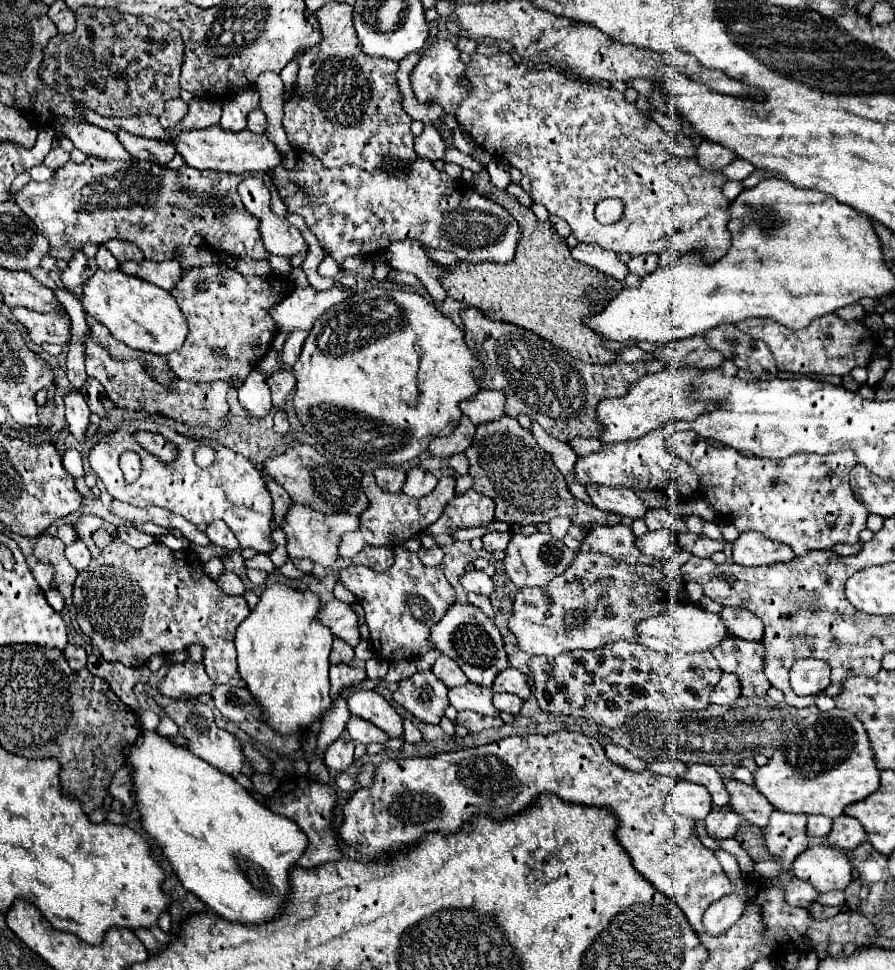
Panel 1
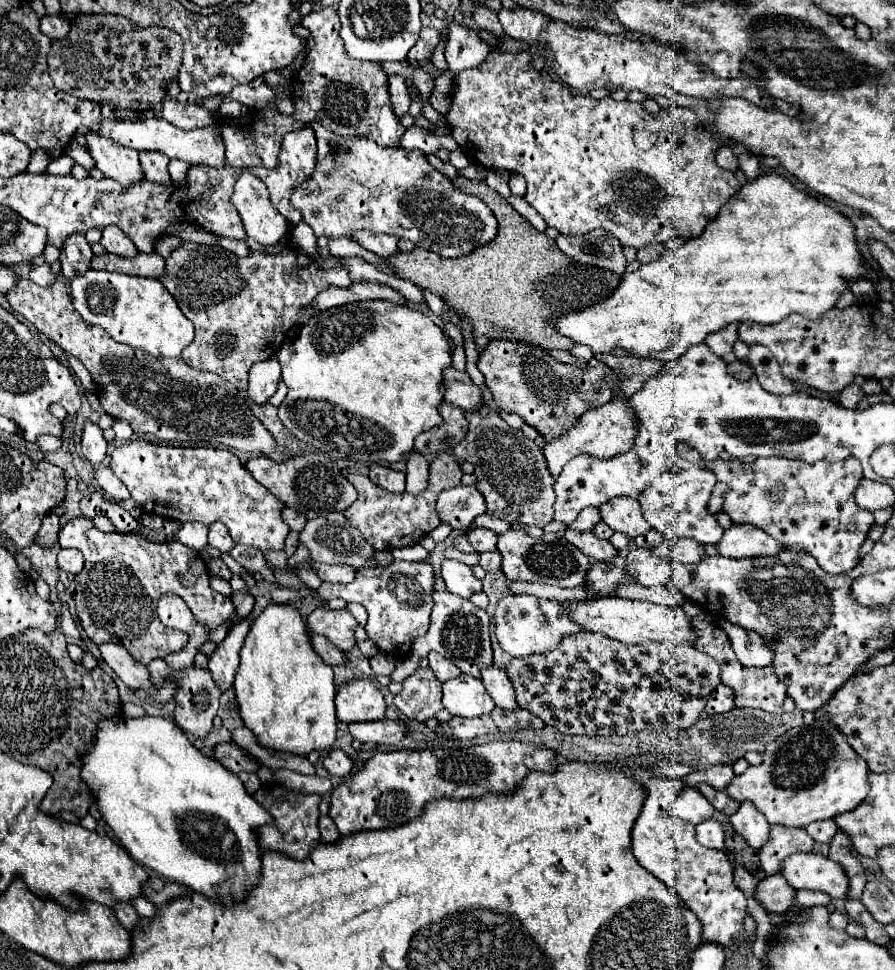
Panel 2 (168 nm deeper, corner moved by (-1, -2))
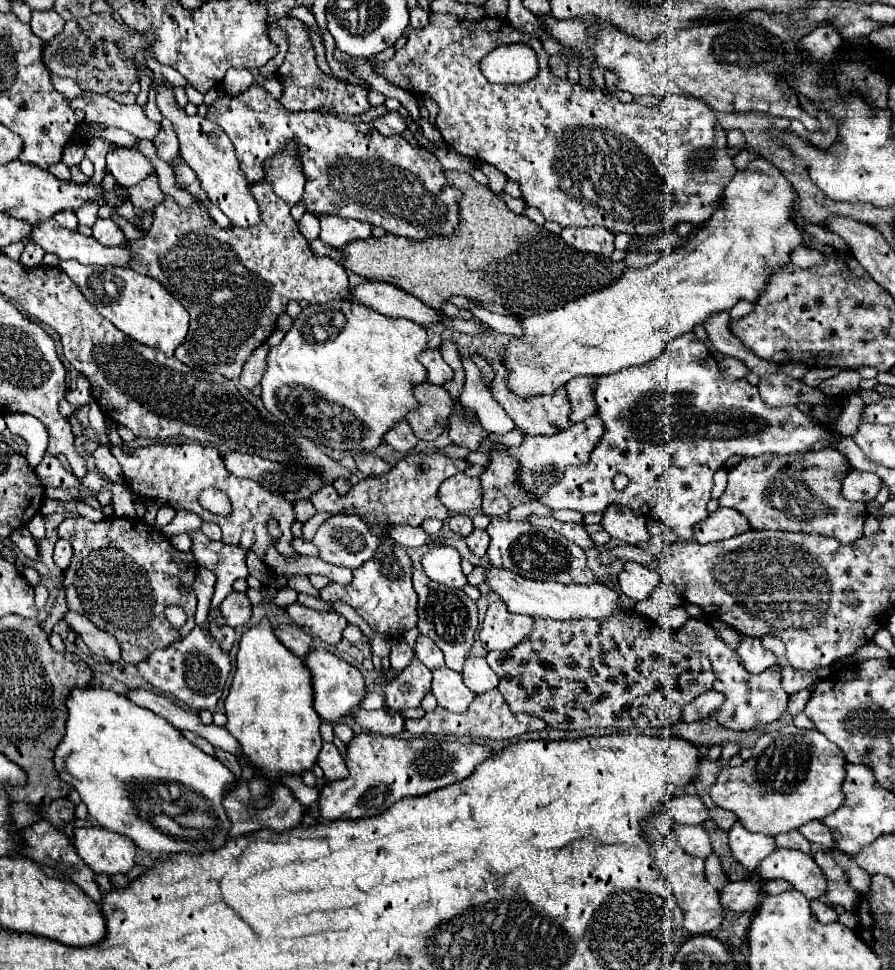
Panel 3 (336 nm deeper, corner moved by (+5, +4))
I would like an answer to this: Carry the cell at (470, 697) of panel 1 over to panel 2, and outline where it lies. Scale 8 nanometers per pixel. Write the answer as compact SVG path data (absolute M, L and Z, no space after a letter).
M461 675L443 685L443 705L459 717L479 717L495 709L485 685L471 675Z

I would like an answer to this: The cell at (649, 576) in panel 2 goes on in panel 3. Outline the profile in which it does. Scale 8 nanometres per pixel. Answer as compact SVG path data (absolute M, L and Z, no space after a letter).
M629 561L623 565L623 571L619 573L619 583L621 583L621 591L631 597L633 601L645 601L649 599L651 591L657 587L659 577L655 571L647 569L641 563Z

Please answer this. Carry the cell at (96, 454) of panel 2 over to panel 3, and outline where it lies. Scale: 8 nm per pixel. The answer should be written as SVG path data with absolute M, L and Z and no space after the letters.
M99 445L99 449L93 453L93 459L95 459L95 465L97 465L97 469L99 469L99 473L101 473L103 477L107 477L107 479L113 481L113 483L123 481L121 465L119 465L119 461L111 455L109 447Z

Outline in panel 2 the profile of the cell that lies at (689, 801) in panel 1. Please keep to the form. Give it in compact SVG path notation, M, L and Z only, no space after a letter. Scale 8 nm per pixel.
M683 787L681 793L677 793L675 801L669 803L669 811L673 817L697 825L711 819L715 809L709 803L709 799L701 795L695 787Z

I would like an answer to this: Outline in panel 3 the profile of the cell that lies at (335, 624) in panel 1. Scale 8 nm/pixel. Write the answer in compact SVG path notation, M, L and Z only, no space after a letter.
M293 603L287 607L289 617L295 625L307 627L313 635L317 635L321 641L329 645L337 645L341 641L341 633L347 627L347 619L339 613L323 613L309 607L303 607L301 603Z

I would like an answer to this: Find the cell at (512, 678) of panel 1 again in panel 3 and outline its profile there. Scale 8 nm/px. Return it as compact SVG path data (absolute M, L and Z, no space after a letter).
M469 657L465 659L465 669L463 669L463 683L473 691L473 693L487 693L497 687L499 679L487 665L485 657Z

